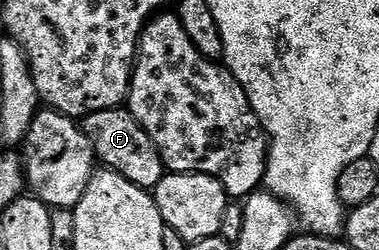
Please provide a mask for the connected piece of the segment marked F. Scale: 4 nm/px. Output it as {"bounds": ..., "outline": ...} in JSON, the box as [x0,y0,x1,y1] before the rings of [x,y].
{"bounds":[82,108,166,192],"outline":[[[127,108],[88,114],[82,120],[82,129],[90,140],[97,159],[107,169],[126,176],[126,180],[138,184],[143,190],[149,192],[155,191],[156,185],[164,179],[166,167],[154,140],[150,140],[142,124],[134,120],[134,116]]]}

